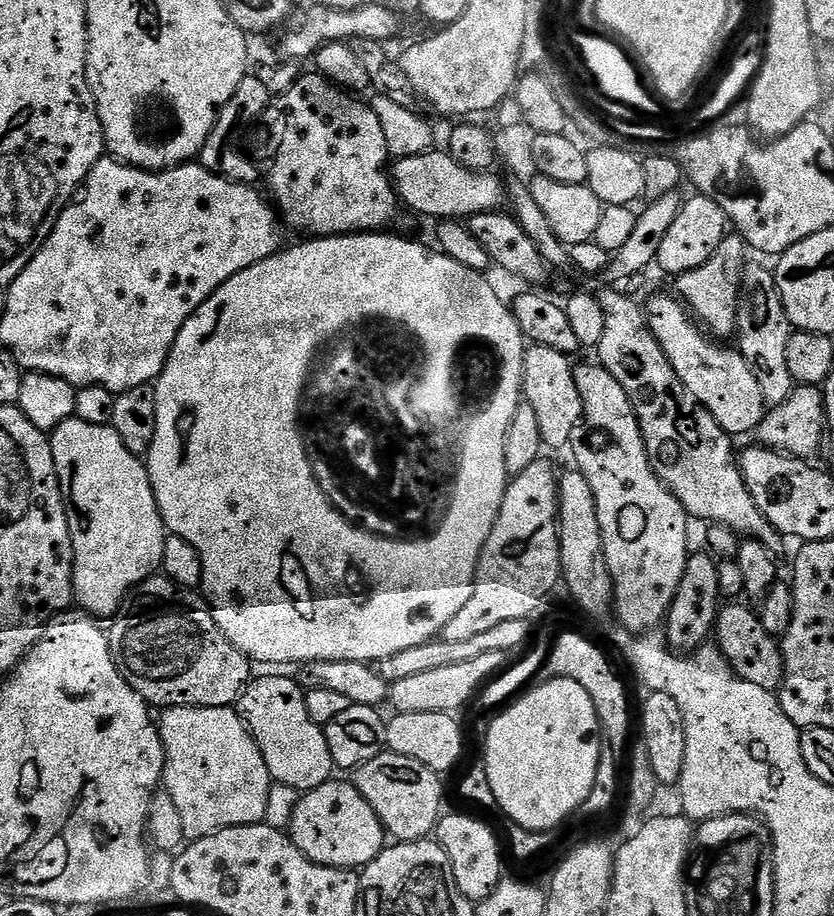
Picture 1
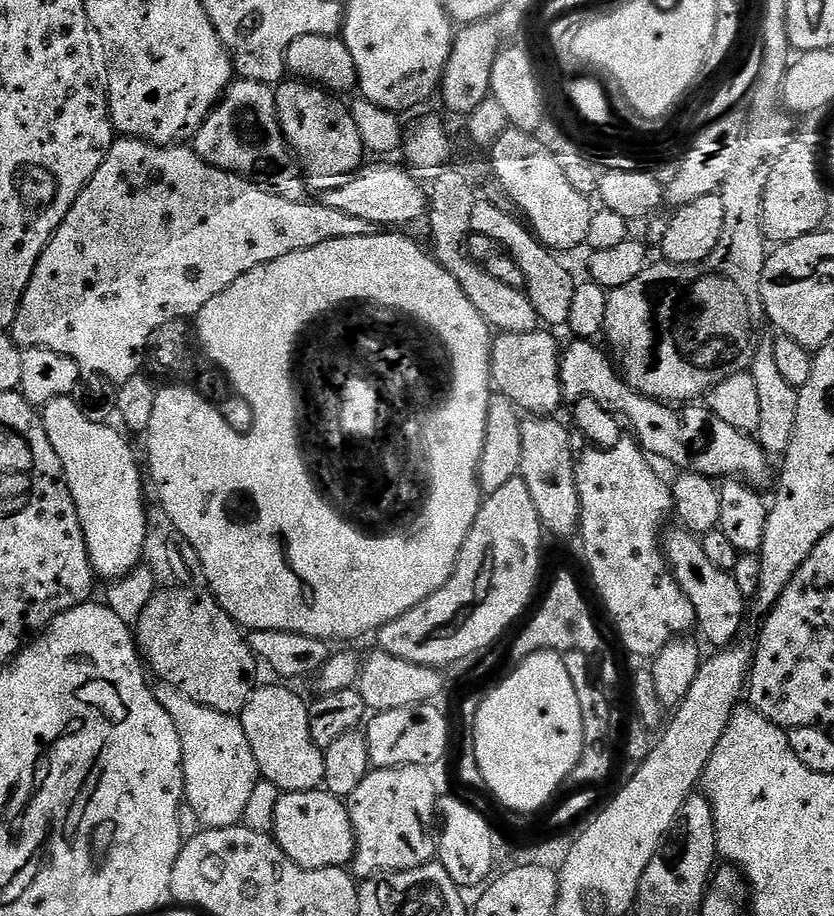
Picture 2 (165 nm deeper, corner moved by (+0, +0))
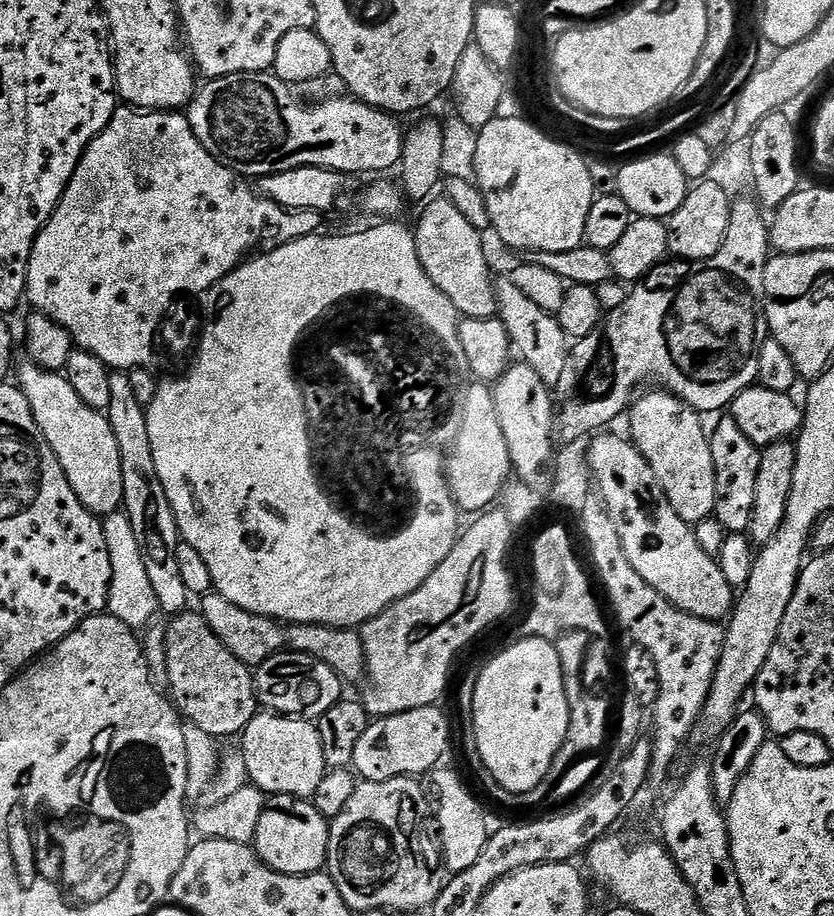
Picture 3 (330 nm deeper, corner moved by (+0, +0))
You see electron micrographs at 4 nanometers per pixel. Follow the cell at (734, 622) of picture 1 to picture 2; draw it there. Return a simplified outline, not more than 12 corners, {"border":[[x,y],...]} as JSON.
{"border":[[669,531],[662,555],[713,649],[744,624],[733,573],[693,533]]}

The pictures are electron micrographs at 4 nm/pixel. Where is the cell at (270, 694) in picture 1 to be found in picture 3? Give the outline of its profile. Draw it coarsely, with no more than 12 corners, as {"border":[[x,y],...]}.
{"border":[[260,710],[240,733],[249,781],[310,798],[326,765],[311,719]]}

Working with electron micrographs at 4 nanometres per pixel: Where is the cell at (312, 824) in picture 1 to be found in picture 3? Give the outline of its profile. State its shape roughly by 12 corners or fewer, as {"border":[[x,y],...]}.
{"border":[[273,796],[254,847],[275,872],[327,865],[330,821],[299,796]]}

